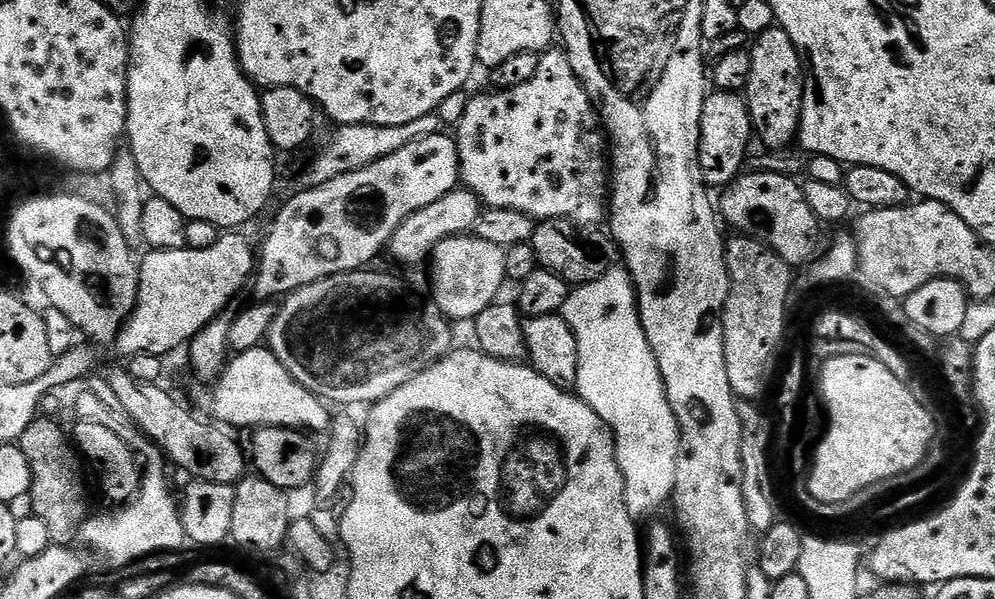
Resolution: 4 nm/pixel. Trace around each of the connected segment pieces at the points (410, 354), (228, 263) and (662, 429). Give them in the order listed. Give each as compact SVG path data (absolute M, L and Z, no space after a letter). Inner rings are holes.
M361 270L334 274L333 276L322 278L318 282L310 282L310 286L302 286L298 290L288 293L287 296L283 297L282 303L277 309L276 318L272 323L272 329L268 332L267 343L270 345L273 354L282 362L282 366L286 366L289 374L306 390L310 390L315 396L319 396L333 405L335 405L334 403L365 404L365 406L377 404L379 400L386 399L390 394L394 394L394 390L398 390L403 384L413 380L419 372L424 372L431 364L436 364L439 360L443 360L454 348L451 328L453 325L439 308L435 306L427 308L422 301L415 300L408 293L407 286L398 277L391 276L388 272L372 271Z
M236 230L221 235L212 248L198 250L187 246L178 250L158 252L149 251L145 260L139 261L140 289L136 299L136 309L128 318L128 323L120 330L114 348L124 355L124 358L133 356L158 356L167 357L167 352L176 352L185 347L210 321L225 311L224 308L244 287L249 287L254 273L258 268L258 256L252 253L252 244Z
M613 266L606 270L606 274L602 274L602 278L594 278L594 282L573 287L566 298L562 315L564 321L574 330L578 342L578 378L575 391L581 400L608 423L608 428L616 438L616 461L622 470L624 501L628 512L634 518L652 516L672 499L680 449L680 427L668 401L658 362L642 330L636 290L632 286L632 276L628 269Z

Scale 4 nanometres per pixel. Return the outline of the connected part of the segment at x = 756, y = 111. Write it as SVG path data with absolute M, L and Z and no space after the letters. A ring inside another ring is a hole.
M767 28L755 37L750 48L752 69L746 89L748 112L752 116L755 135L768 148L784 148L797 139L800 130L800 111L804 105L806 68L802 57L784 29Z

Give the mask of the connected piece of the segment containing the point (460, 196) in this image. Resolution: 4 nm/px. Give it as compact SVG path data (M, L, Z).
M457 186L450 194L438 198L438 202L430 202L430 206L422 206L388 240L387 255L392 255L400 264L420 264L431 257L435 248L452 236L463 236L475 229L482 211L480 199L463 186Z

